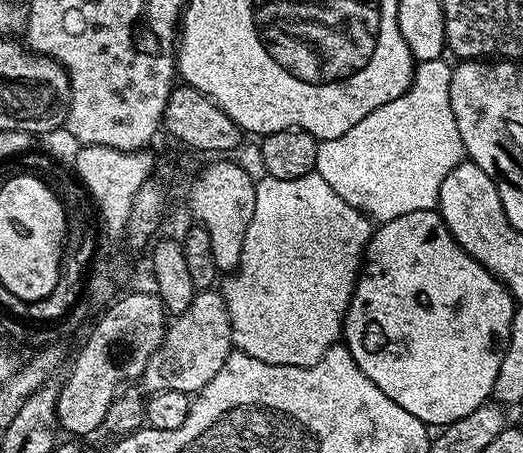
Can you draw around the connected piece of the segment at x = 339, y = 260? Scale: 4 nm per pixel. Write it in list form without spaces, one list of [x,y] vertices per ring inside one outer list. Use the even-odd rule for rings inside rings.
[[[310,174],[303,178],[294,180],[284,180],[274,176],[265,176],[264,179],[256,181],[257,193],[255,194],[255,214],[251,214],[251,226],[247,226],[247,234],[243,238],[243,250],[241,251],[241,261],[237,269],[228,277],[229,280],[223,287],[227,314],[231,320],[231,334],[236,351],[246,352],[251,358],[259,358],[259,362],[267,362],[275,366],[315,366],[323,354],[331,345],[338,343],[343,336],[343,325],[345,322],[345,312],[349,309],[349,302],[353,297],[353,291],[357,285],[357,278],[363,263],[365,247],[369,245],[369,237],[373,235],[374,225],[364,212],[355,210],[323,178],[316,174]]]

